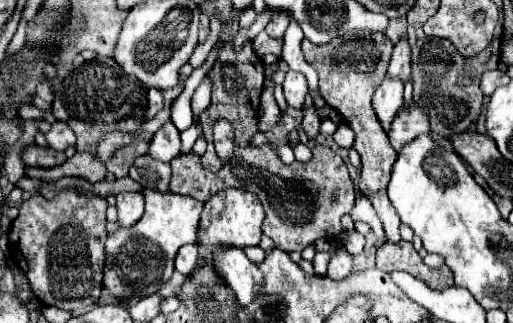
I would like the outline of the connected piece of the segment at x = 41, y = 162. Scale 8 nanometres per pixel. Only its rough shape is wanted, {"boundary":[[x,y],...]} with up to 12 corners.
{"boundary":[[31,145],[23,153],[27,167],[57,167],[65,153]]}

